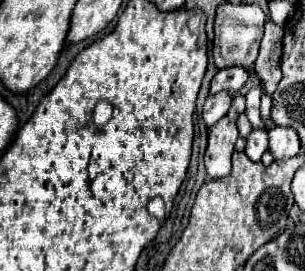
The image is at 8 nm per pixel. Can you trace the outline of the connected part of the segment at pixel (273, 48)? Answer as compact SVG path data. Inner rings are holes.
M268 19L264 25L260 53L258 53L258 59L254 65L254 71L260 77L266 95L272 95L276 91L276 85L280 83L280 77L282 77L282 71L280 71L282 37L284 37L282 27L278 23L274 23L272 19Z

